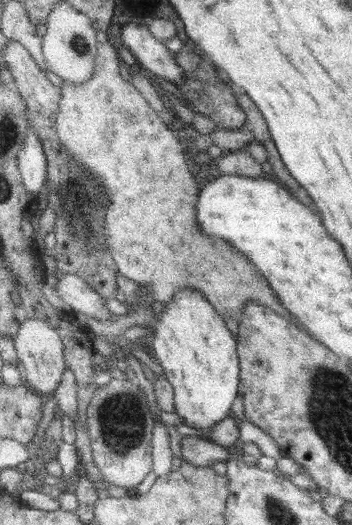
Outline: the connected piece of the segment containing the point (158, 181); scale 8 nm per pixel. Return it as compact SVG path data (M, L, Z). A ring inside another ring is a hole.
M101 43L100 53L96 57L96 71L89 80L83 83L63 80L61 91L61 113L56 123L61 143L68 148L69 155L73 155L80 167L100 182L104 195L108 196L108 207L104 207L104 231L120 275L138 284L147 284L157 306L166 305L177 291L187 286L201 291L223 319L239 319L245 303L257 303L273 309L281 317L305 330L301 323L293 319L291 313L279 305L267 279L261 277L261 273L253 267L253 263L249 263L245 255L241 255L239 250L223 239L208 237L200 229L195 209L201 189L193 175L195 168L185 159L185 147L131 80L119 75L119 59L111 45Z

